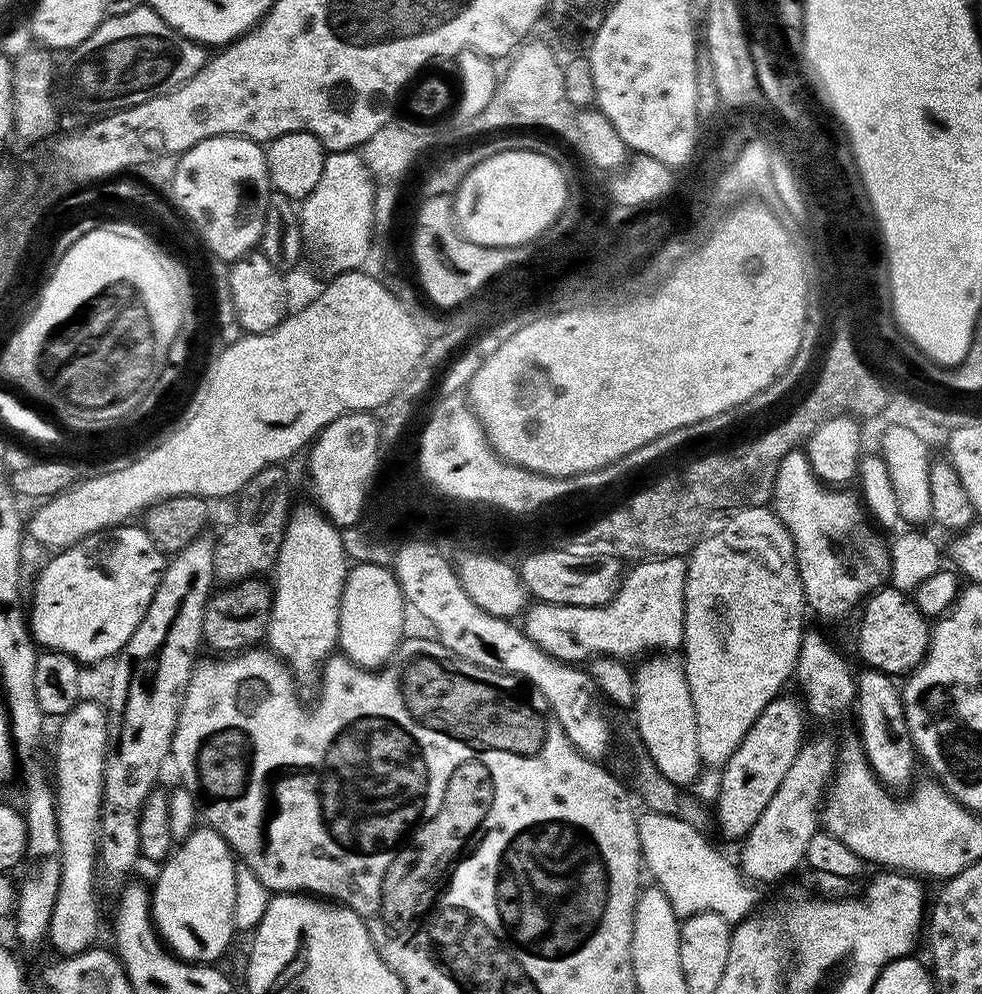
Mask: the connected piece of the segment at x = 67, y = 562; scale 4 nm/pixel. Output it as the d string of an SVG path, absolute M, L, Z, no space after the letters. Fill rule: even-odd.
M117 526L94 536L86 536L80 543L71 544L68 548L57 551L55 555L53 555L56 557L37 574L36 585L32 588L32 608L30 604L30 611L27 613L26 619L28 621L28 627L32 630L32 639L36 641L41 649L65 652L66 655L79 660L81 665L88 666L88 664L98 663L99 660L109 659L108 661L111 661L124 649L126 642L130 642L130 634L134 634L134 630L138 630L138 622L142 622L142 618L154 598L154 590L158 586L160 575L164 572L166 563L165 553L157 548L155 542L150 538L150 534L145 532L143 527L132 527L133 526Z

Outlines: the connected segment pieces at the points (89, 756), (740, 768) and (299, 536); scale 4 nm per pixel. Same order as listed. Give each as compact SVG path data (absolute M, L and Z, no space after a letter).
M88 698L81 699L80 703L74 706L74 710L68 713L59 721L60 733L56 736L56 768L54 764L54 791L56 793L56 821L58 822L58 834L60 835L60 845L62 846L62 878L60 879L60 889L58 898L54 906L54 914L50 918L48 927L47 943L52 943L52 948L61 957L77 956L87 952L89 948L97 943L100 936L100 908L96 905L96 876L98 877L98 833L100 831L100 805L104 803L104 763L108 757L108 713L103 703L95 704Z
M781 694L771 700L758 714L754 726L746 730L746 738L730 754L730 758L724 765L720 776L720 793L714 803L715 827L728 840L743 841L748 831L762 818L762 810L766 810L770 798L782 786L782 778L786 778L786 770L794 762L794 758L800 752L801 744L805 743L804 716L806 709L795 695Z
M311 503L293 507L288 517L288 524L284 527L284 541L280 547L280 553L276 559L276 567L274 569L274 577L276 576L276 584L271 585L272 590L272 609L268 615L268 630L266 633L266 644L271 651L275 652L294 673L294 679L301 689L312 688L315 689L320 683L321 669L324 667L325 660L333 655L334 649L337 647L340 639L340 599L342 598L342 590L344 583L348 577L348 570L350 567L350 559L343 550L342 538L340 537L341 529L337 528L319 507L313 506Z

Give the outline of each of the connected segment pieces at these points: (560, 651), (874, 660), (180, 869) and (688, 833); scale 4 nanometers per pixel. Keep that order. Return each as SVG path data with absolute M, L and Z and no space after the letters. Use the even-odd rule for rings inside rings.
M657 556L650 560L641 560L633 563L629 568L632 569L630 569L629 572L627 569L627 571L623 573L620 581L620 589L616 592L615 598L602 606L570 606L569 604L545 604L543 602L533 603L522 616L522 627L524 633L530 638L530 642L537 644L543 652L550 654L556 660L562 660L565 664L575 665L584 662L580 660L588 662L598 656L615 656L617 660L628 662L631 661L631 656L640 658L645 654L660 654L665 650L672 650L668 648L679 649L684 642L684 574L688 570L687 559L682 556Z
M891 586L877 588L864 601L859 616L856 652L865 660L863 663L867 667L886 672L893 678L900 678L919 666L928 652L930 624L920 613L915 599L909 593L899 592Z
M196 826L159 865L160 877L150 888L152 923L172 955L189 964L212 966L231 946L232 934L237 931L234 922L237 867L231 846L207 826Z
M647 810L639 813L636 825L643 867L647 875L649 872L656 879L653 880L655 887L666 894L678 918L713 912L728 925L735 926L753 915L757 885L745 879L739 867L733 861L731 864L708 841L709 837L705 833L676 817L660 816Z

